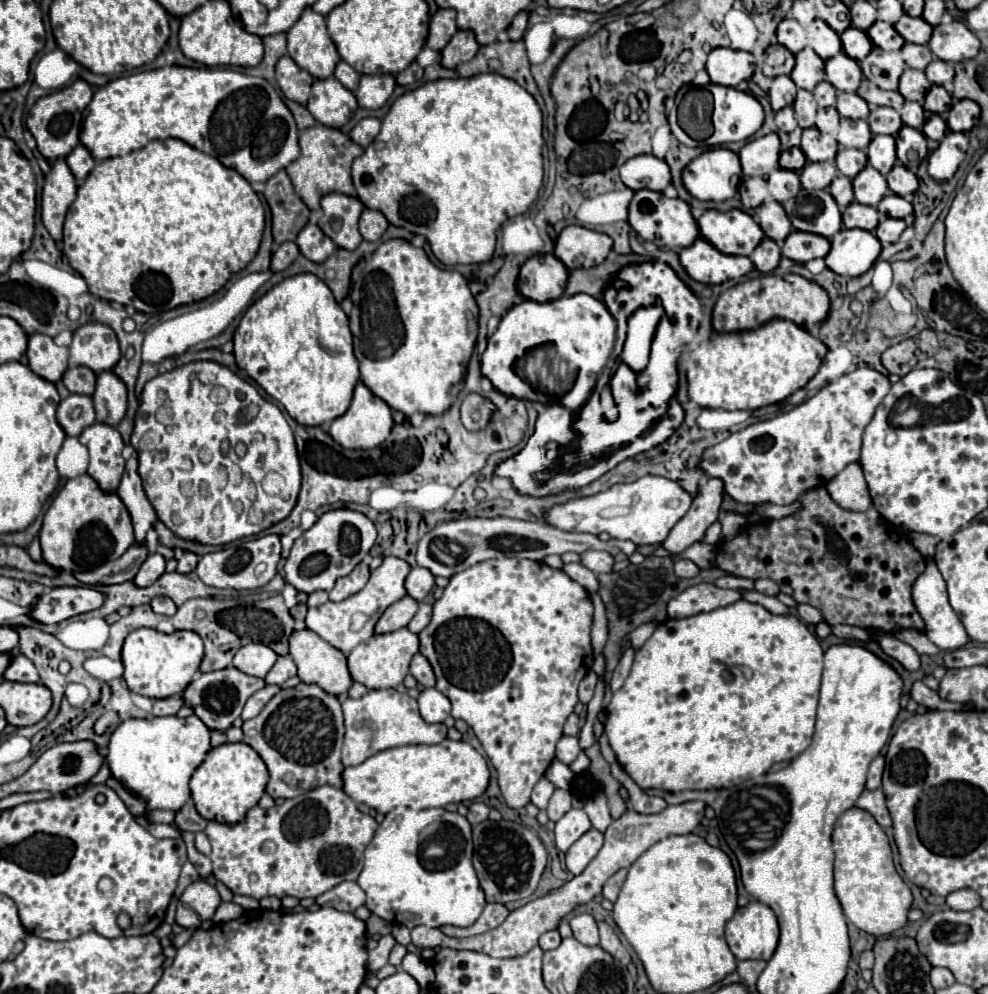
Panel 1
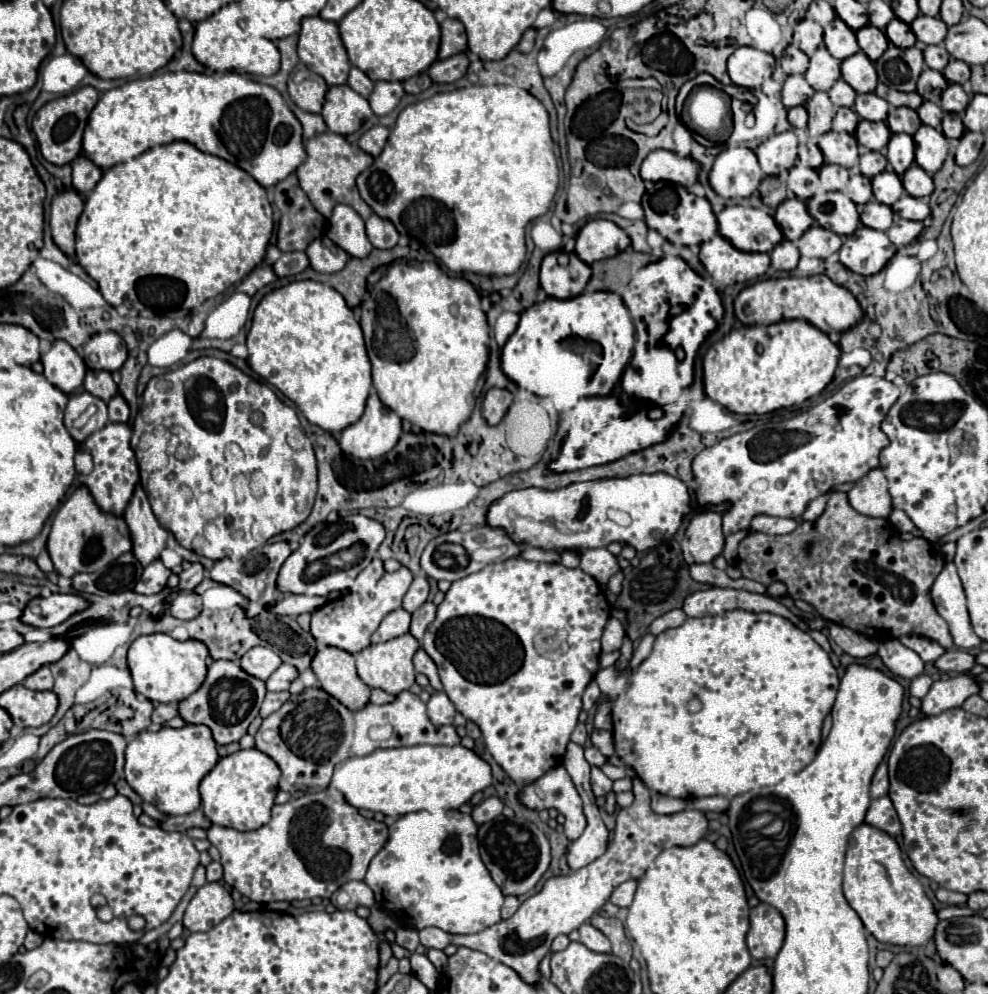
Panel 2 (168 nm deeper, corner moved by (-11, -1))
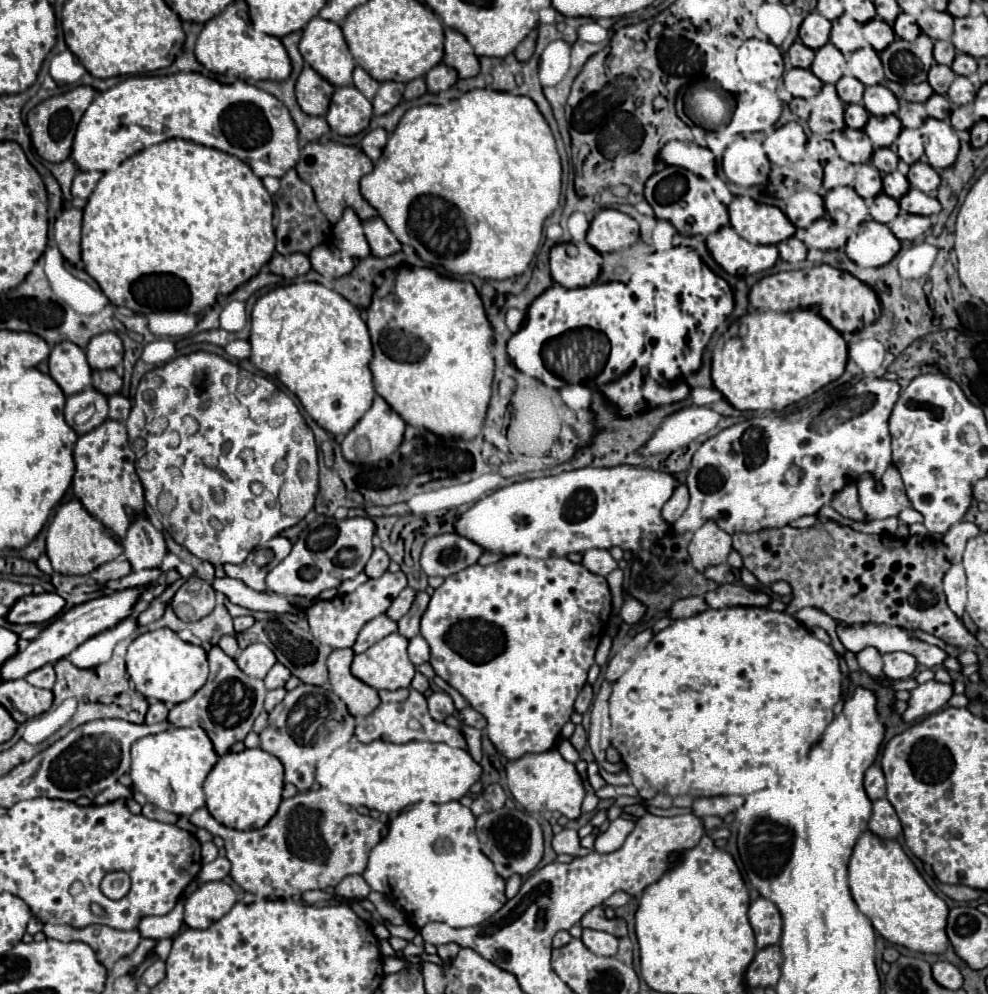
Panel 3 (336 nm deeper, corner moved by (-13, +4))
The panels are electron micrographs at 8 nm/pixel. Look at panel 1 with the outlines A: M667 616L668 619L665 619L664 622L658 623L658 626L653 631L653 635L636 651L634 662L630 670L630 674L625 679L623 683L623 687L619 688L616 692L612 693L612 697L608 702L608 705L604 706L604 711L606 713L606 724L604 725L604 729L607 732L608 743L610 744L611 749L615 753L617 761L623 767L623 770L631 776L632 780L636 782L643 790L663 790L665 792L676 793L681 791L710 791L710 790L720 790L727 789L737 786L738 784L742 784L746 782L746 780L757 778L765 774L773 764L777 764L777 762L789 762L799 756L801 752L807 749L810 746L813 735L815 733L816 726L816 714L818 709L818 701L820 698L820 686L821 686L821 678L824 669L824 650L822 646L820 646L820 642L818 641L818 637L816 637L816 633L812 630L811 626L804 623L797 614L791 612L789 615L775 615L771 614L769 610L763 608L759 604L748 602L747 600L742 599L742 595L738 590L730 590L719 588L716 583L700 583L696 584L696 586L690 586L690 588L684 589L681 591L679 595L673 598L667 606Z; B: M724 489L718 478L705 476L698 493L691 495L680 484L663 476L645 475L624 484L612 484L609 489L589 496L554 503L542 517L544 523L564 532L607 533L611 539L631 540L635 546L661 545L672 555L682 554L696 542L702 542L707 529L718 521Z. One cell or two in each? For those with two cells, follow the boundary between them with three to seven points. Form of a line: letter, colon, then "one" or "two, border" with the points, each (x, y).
A: two, border (742, 599), (716, 607), (711, 611), (701, 611), (681, 618), (668, 618)
B: two, border (694, 495), (691, 505), (668, 531), (661, 545)

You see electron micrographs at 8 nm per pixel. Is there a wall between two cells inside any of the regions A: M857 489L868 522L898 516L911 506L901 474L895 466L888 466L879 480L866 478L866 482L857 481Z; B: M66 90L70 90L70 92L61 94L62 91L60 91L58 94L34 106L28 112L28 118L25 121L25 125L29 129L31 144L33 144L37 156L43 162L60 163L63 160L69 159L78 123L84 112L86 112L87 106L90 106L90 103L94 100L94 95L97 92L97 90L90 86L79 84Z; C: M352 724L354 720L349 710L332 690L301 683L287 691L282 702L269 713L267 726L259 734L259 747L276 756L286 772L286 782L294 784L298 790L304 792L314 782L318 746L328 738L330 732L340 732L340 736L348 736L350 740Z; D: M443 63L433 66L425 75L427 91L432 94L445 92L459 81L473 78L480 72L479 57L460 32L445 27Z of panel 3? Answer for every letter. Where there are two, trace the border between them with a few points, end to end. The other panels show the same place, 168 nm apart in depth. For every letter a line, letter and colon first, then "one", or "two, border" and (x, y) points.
A: one
B: one
C: one
D: two, border (442, 63), (449, 65), (460, 80)

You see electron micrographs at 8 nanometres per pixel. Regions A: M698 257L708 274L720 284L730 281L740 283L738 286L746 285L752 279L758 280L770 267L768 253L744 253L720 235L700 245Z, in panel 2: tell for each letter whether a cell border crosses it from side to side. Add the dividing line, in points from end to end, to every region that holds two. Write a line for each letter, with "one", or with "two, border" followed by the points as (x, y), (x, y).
A: one

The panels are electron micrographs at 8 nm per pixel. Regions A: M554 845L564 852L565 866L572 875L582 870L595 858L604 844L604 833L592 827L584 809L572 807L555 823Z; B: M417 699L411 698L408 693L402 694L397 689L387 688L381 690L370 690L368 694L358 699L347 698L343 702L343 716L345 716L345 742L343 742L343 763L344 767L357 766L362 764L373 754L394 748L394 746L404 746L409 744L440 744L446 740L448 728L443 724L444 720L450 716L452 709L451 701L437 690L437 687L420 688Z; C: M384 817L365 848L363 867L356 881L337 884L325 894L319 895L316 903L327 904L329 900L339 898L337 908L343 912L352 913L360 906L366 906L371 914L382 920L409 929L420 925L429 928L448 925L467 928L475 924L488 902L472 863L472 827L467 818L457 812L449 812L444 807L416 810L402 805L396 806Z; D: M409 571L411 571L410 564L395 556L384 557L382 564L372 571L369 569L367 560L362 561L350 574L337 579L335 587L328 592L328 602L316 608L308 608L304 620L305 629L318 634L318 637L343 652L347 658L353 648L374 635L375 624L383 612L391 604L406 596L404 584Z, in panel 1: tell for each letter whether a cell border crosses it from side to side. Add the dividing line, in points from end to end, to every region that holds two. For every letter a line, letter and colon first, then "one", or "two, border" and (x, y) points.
A: two, border (591, 827), (577, 839), (564, 853)
B: two, border (416, 699), (418, 713), (426, 721), (442, 723)
C: two, border (356, 880), (356, 883), (364, 891), (364, 905)
D: two, border (370, 571), (369, 577), (361, 589), (341, 601), (329, 601)

